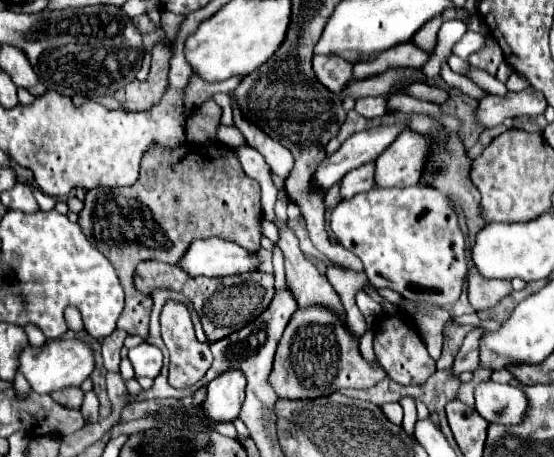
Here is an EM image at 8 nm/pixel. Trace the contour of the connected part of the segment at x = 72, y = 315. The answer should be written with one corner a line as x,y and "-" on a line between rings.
66,308
66,310
64,310
64,318
66,318
66,324
68,324
70,330
78,332
78,330
84,328
84,326
82,326
82,318
80,318
80,312
78,312
76,308

